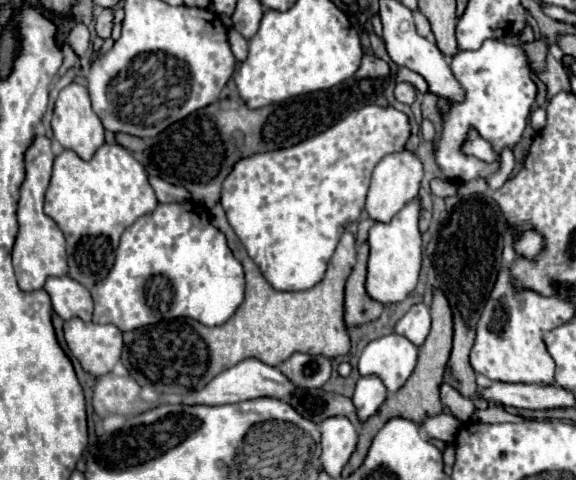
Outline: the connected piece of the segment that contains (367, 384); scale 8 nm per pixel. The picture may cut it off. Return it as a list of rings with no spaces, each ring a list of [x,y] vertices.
[[[376,376],[360,378],[352,396],[360,422],[366,422],[380,408],[384,398],[386,398],[386,388]]]

